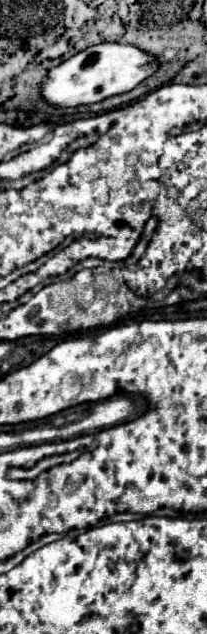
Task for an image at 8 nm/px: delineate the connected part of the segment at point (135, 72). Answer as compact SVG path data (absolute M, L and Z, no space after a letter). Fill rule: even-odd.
M99 43L75 57L53 67L41 85L43 97L57 107L75 107L103 101L113 95L127 93L135 89L141 81L151 77L159 69L155 55L143 53L143 49L127 43Z

